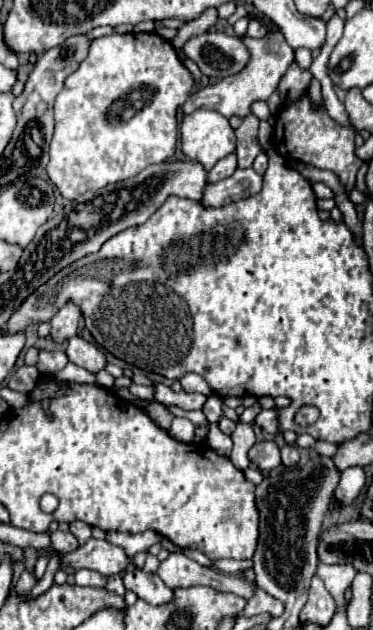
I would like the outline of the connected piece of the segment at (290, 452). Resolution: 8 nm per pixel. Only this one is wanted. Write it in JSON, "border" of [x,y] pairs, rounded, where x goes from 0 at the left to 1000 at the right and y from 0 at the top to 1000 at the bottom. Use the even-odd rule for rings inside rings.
{"border":[[[761,706],[756,710],[756,738],[767,738],[767,741],[788,741],[794,735],[799,735],[799,710],[794,706]]]}

